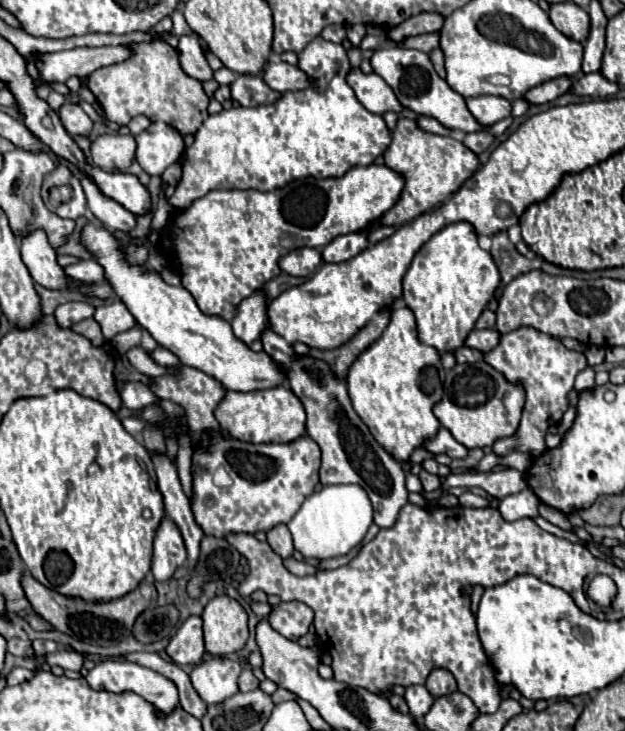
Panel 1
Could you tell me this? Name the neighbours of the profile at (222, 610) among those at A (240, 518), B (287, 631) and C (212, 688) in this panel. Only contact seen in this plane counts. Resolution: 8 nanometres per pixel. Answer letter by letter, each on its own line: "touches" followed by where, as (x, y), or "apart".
A: apart
B: apart
C: touches (217, 656)

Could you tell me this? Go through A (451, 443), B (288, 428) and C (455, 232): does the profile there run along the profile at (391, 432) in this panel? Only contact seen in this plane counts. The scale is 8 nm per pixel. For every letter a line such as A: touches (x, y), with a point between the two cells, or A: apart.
A: touches (432, 438)
B: apart
C: touches (416, 329)

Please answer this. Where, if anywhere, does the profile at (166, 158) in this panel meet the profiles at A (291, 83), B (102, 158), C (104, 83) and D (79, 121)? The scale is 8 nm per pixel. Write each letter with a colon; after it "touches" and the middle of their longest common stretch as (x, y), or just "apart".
A: apart
B: touches (136, 147)
C: touches (170, 126)
D: apart

